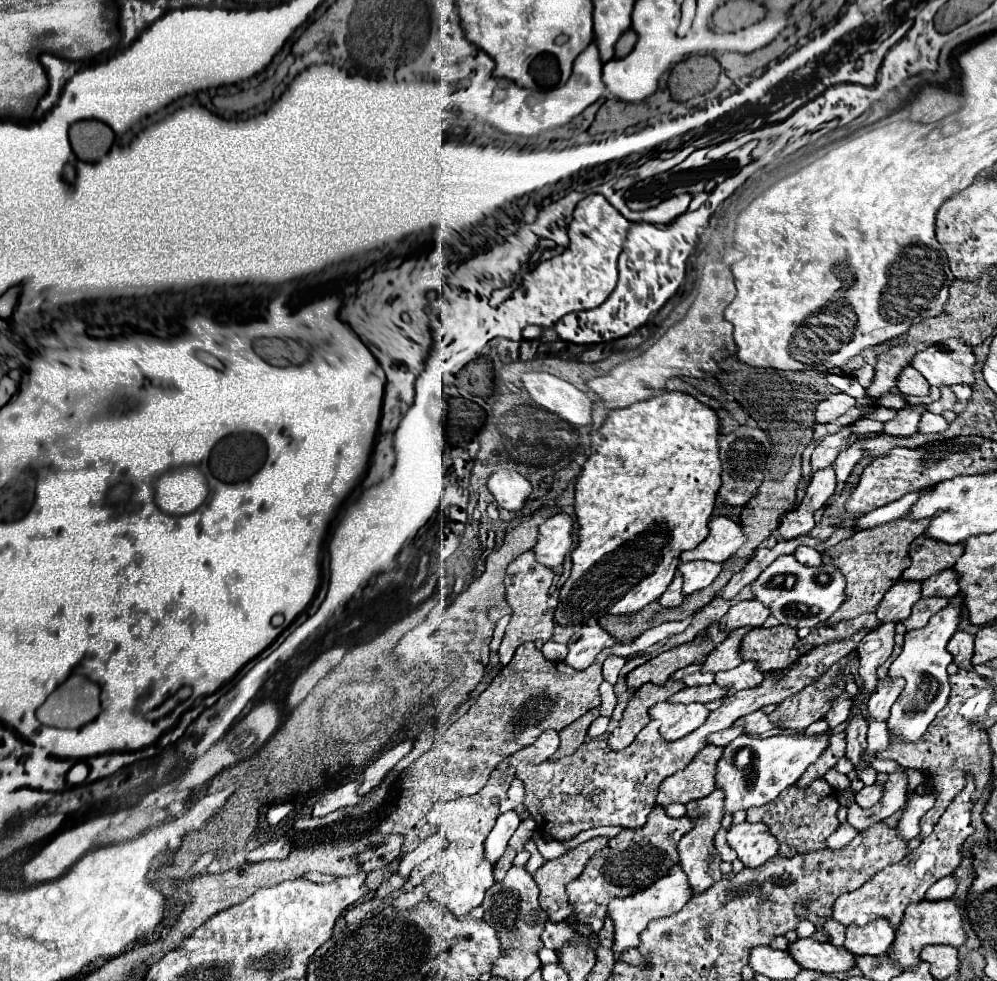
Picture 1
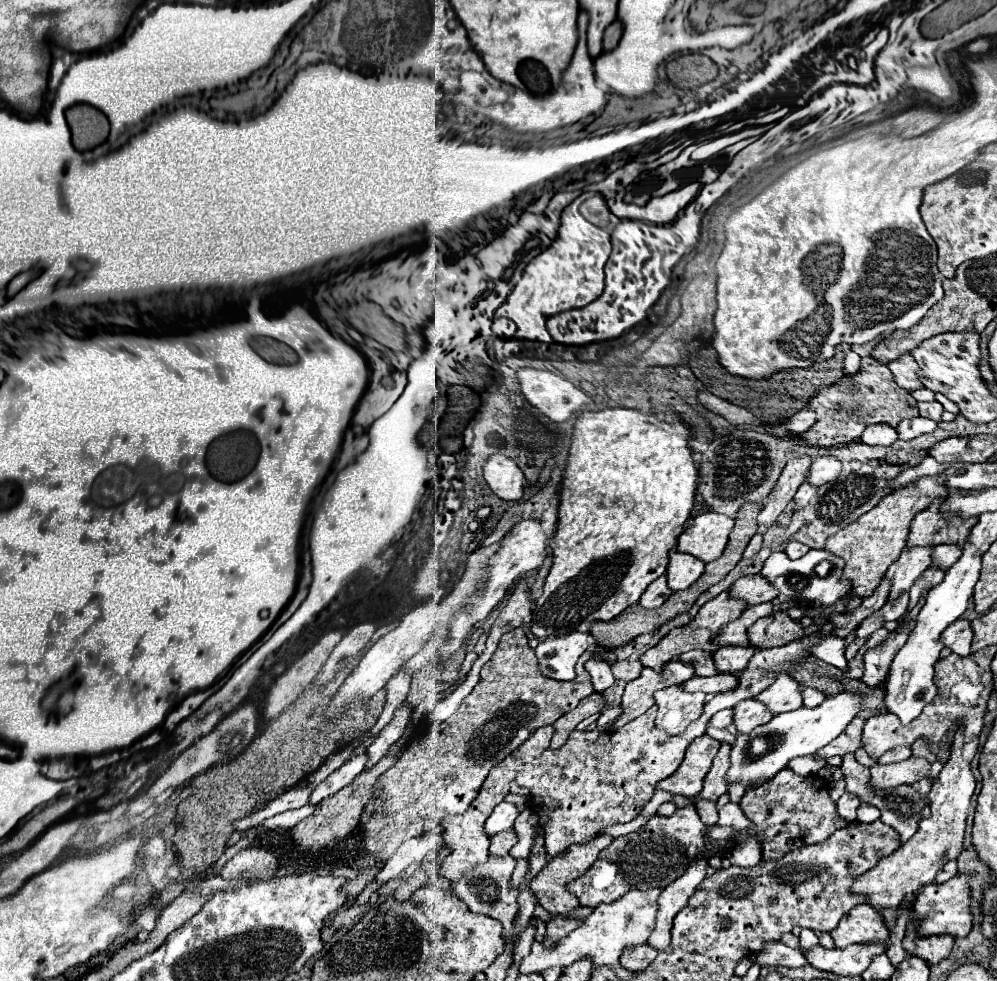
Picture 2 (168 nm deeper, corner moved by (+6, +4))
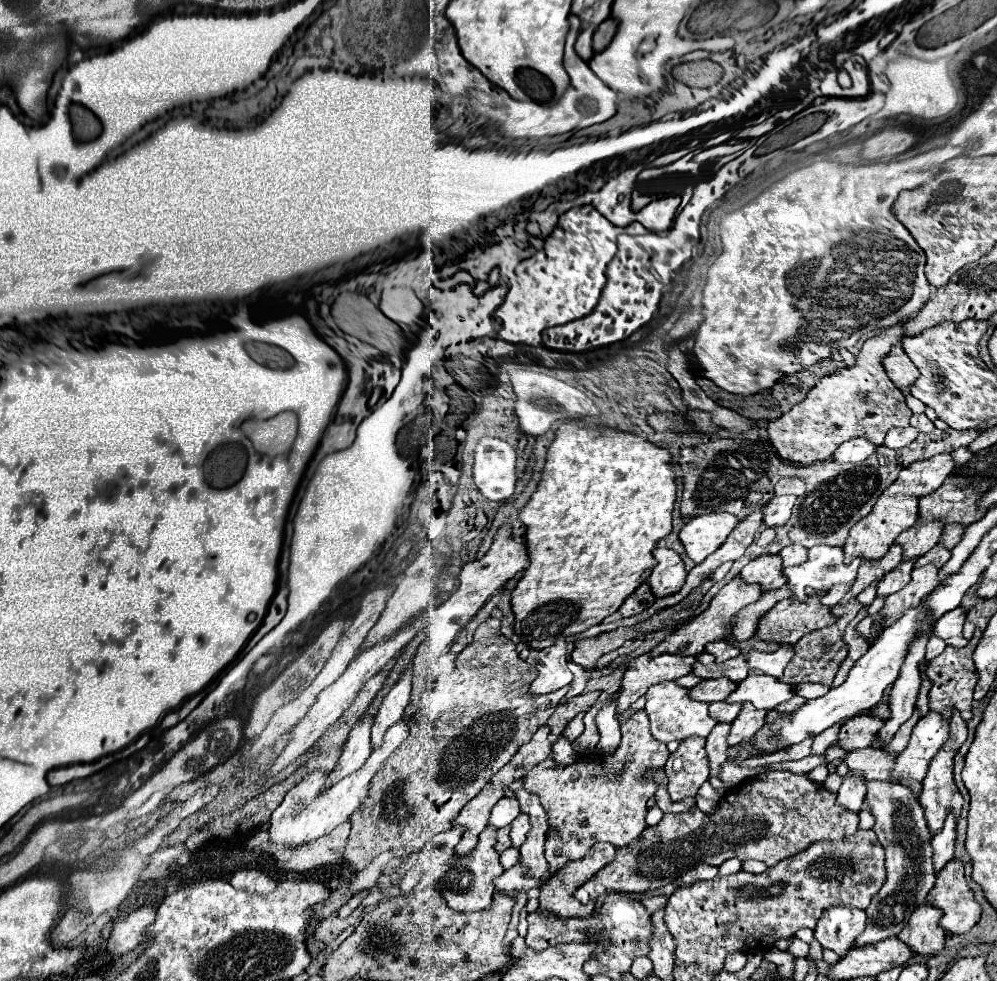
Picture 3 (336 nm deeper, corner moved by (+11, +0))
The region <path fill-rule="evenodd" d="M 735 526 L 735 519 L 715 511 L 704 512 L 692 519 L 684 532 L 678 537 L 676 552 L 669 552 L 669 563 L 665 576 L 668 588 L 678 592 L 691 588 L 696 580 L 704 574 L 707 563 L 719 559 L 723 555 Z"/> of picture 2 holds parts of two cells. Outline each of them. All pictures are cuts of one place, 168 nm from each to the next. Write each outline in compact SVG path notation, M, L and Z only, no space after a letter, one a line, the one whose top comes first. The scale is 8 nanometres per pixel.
M715 511L704 512L692 519L692 523L686 526L684 532L678 537L676 551L691 556L696 556L696 559L702 560L704 563L712 563L723 555L735 526L735 519L725 514L719 514Z
M669 552L669 563L665 576L668 588L678 592L691 588L696 580L704 574L707 563L696 559L696 556L681 552Z

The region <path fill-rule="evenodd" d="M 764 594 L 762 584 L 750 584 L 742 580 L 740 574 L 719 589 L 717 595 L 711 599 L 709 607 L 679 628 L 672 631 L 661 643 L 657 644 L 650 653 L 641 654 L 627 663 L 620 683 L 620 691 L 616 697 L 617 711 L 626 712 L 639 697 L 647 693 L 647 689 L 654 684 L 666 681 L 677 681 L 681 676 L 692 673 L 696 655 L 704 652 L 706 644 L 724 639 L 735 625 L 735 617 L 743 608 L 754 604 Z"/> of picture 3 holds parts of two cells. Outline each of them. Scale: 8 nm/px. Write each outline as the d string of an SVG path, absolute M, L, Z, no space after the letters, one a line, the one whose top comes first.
M740 574L735 575L731 581L719 589L717 595L711 599L709 607L679 628L672 631L661 643L651 649L650 654L678 654L678 655L698 655L704 652L706 644L724 639L731 632L735 625L735 617L740 614L743 608L754 604L764 594L762 584L750 584L742 580Z
M641 654L627 663L616 697L617 711L626 712L654 684L677 681L692 673L696 655Z

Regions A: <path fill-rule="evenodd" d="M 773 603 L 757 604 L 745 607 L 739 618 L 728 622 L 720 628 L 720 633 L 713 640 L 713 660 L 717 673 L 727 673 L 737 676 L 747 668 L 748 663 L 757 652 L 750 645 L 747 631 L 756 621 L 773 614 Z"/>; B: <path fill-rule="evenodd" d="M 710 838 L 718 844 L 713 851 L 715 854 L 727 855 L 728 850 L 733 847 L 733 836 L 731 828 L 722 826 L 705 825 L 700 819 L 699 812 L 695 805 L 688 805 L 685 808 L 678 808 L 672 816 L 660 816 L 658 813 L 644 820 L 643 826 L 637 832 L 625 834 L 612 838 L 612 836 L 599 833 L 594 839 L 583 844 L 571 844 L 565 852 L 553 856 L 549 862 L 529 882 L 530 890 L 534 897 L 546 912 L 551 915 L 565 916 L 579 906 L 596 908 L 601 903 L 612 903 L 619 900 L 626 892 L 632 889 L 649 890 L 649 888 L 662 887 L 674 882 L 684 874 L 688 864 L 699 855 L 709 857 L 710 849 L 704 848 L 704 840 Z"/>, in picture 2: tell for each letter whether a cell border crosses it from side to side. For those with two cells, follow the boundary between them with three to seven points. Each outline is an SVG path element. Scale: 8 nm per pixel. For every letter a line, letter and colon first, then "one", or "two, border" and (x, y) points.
A: two, border (749, 645), (726, 646), (716, 650)
B: two, border (612, 838), (593, 862), (578, 877), (572, 879), (565, 886), (581, 905)

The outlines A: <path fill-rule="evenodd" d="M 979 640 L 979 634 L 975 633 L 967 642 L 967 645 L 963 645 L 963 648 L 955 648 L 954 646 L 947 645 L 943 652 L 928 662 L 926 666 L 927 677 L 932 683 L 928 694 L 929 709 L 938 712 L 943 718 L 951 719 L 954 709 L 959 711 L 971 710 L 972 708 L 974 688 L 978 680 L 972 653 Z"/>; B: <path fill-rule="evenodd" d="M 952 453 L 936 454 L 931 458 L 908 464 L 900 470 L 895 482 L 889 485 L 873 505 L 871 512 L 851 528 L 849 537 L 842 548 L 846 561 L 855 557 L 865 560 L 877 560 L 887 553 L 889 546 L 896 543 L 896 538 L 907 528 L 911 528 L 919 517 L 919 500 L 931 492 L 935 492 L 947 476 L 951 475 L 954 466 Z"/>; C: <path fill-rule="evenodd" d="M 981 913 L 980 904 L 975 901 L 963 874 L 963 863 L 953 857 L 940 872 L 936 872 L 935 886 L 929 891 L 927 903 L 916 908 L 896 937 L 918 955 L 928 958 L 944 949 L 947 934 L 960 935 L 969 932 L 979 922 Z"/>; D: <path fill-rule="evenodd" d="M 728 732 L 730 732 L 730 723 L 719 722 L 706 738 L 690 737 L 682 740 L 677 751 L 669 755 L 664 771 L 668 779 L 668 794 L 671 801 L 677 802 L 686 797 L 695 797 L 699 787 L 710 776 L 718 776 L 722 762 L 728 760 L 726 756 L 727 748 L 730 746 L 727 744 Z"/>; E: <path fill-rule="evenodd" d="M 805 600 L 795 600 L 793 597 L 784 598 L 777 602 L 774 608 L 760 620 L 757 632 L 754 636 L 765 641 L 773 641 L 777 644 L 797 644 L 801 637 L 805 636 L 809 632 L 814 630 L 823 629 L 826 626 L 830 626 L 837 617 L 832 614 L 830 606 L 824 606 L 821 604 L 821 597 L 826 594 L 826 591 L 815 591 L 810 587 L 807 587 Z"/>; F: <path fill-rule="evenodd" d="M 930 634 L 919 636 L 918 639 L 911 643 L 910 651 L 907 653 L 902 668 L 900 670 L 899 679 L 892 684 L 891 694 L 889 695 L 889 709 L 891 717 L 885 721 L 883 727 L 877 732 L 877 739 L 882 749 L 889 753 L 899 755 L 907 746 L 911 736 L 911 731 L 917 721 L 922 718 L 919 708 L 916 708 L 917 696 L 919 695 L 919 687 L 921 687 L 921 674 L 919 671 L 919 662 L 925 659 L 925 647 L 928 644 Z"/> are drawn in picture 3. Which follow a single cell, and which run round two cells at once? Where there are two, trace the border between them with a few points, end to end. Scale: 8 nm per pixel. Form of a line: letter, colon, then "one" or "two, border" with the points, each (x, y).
A: one
B: one
C: two, border (927, 902), (933, 902), (942, 912), (938, 923), (947, 933)
D: two, border (706, 738), (704, 750), (707, 754), (710, 775)
E: one
F: two, border (915, 706), (910, 716), (896, 730), (884, 748)

